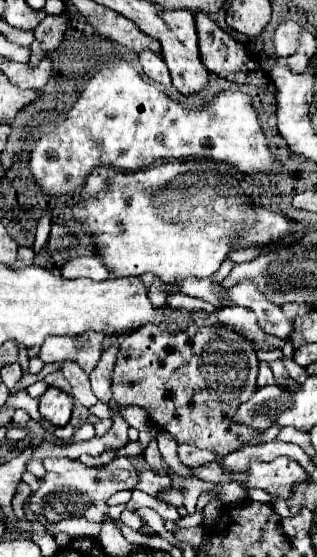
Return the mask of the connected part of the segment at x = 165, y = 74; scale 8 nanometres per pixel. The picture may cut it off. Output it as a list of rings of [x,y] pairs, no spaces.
[[[141,51],[139,53],[139,61],[143,65],[143,71],[147,77],[159,81],[161,85],[165,85],[167,89],[171,87],[171,77],[169,77],[169,69],[163,61],[163,57],[159,53],[153,53],[153,51]]]

